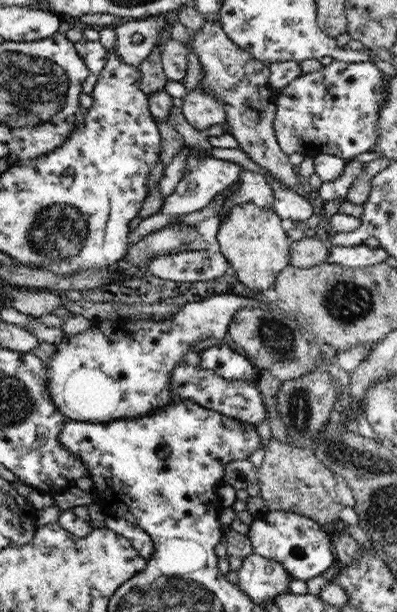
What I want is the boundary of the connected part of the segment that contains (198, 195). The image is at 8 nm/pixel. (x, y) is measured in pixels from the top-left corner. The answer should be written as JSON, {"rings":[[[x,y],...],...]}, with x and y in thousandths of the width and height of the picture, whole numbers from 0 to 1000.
{"rings":[[[526,253],[519,265],[504,271],[504,276],[479,278],[479,281],[469,281],[461,286],[461,291],[446,299],[438,312],[416,324],[406,345],[398,350],[360,358],[350,369],[340,376],[332,376],[332,381],[322,384],[322,397],[335,400],[380,379],[408,374],[418,368],[441,368],[441,364],[448,364],[451,353],[506,345],[521,338],[549,315],[559,315],[577,302],[594,299],[594,294],[605,291],[610,276],[610,271],[597,266],[557,263]]]}

